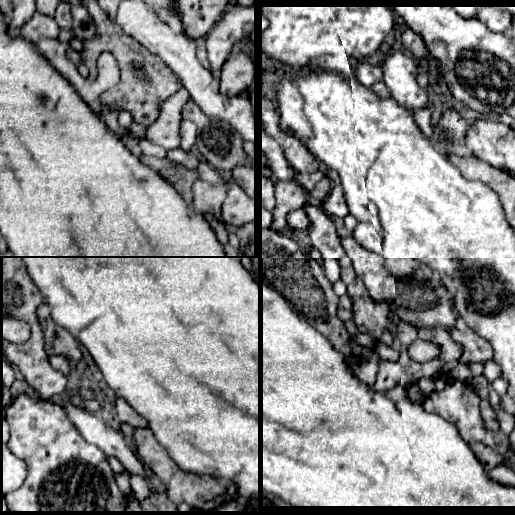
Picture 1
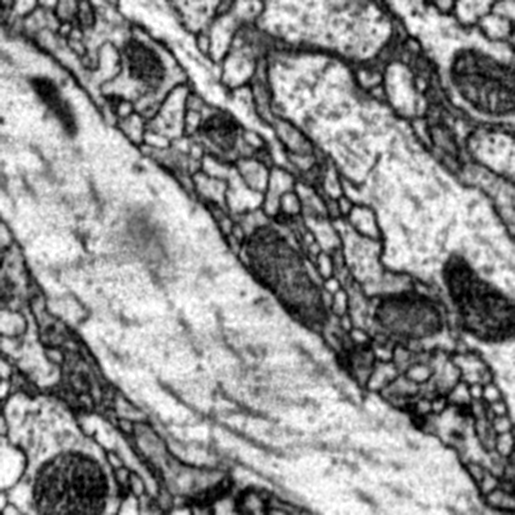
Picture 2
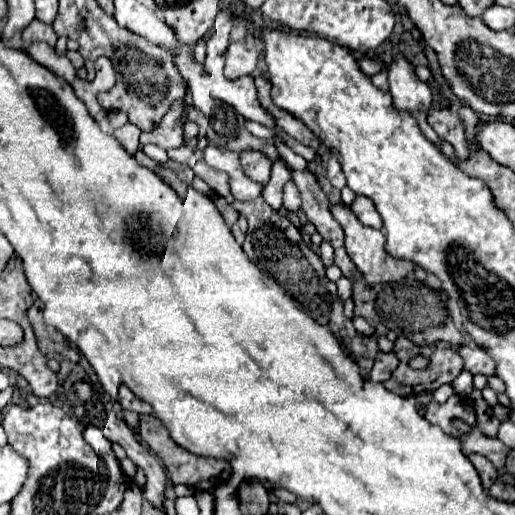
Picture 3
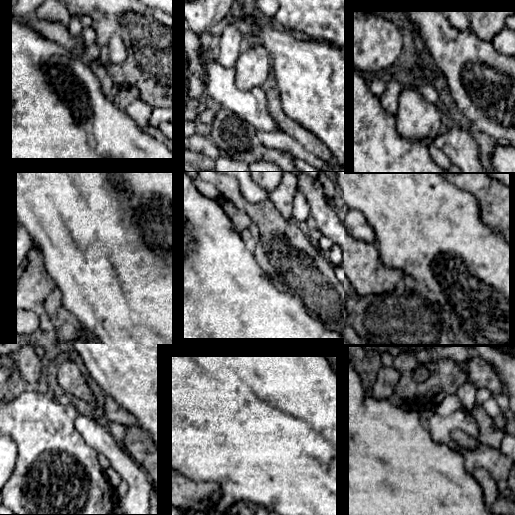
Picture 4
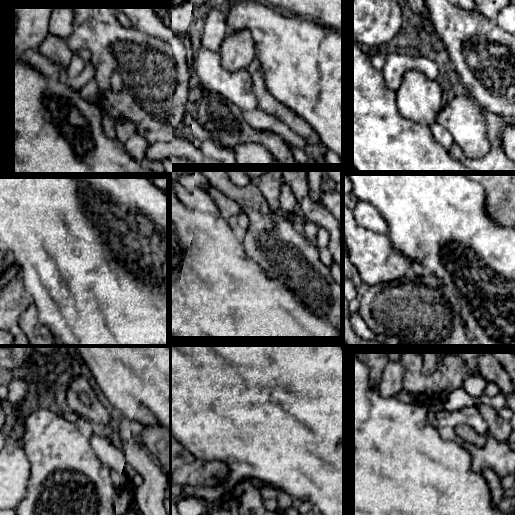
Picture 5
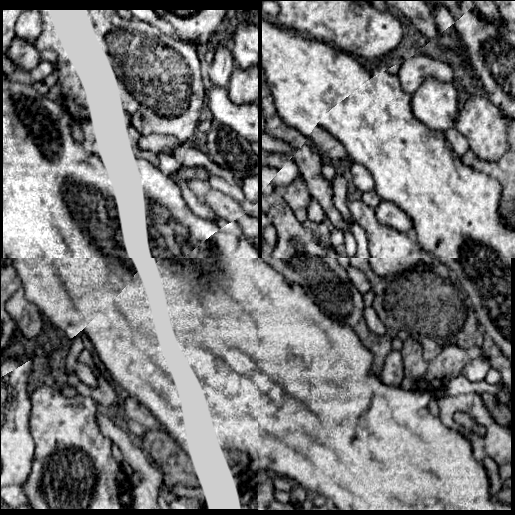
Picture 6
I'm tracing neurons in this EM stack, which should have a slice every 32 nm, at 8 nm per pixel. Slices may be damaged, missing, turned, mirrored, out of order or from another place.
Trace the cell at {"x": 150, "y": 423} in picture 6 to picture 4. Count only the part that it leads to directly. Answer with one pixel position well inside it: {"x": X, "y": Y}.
{"x": 113, "y": 413}

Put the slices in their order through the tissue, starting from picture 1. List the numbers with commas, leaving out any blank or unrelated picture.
1, 2, 3, 4, 5, 6

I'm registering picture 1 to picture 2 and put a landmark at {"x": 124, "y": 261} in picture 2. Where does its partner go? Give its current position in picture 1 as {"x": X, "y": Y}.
{"x": 128, "y": 268}

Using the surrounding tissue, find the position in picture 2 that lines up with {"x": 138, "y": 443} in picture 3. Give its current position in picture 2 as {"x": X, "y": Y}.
{"x": 136, "y": 454}

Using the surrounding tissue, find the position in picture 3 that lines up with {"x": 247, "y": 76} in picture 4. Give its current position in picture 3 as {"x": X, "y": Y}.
{"x": 236, "y": 66}

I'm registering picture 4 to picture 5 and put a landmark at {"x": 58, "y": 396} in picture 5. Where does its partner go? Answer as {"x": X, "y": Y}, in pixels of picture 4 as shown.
{"x": 47, "y": 379}

